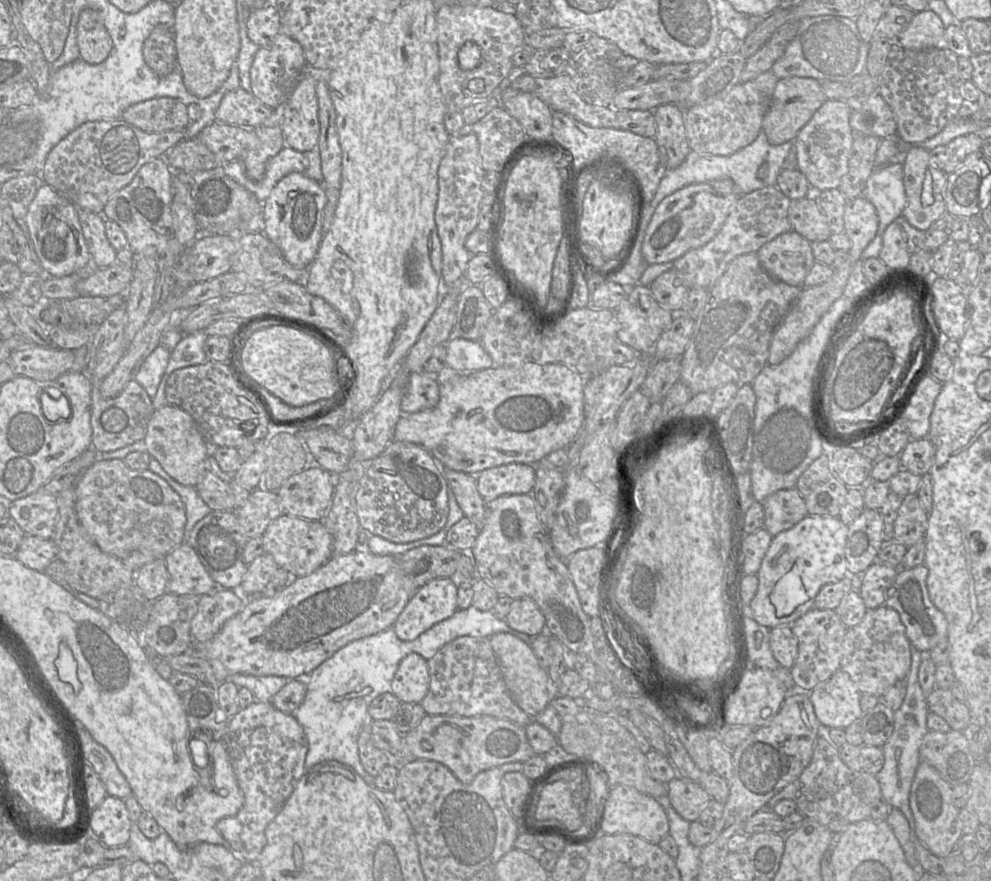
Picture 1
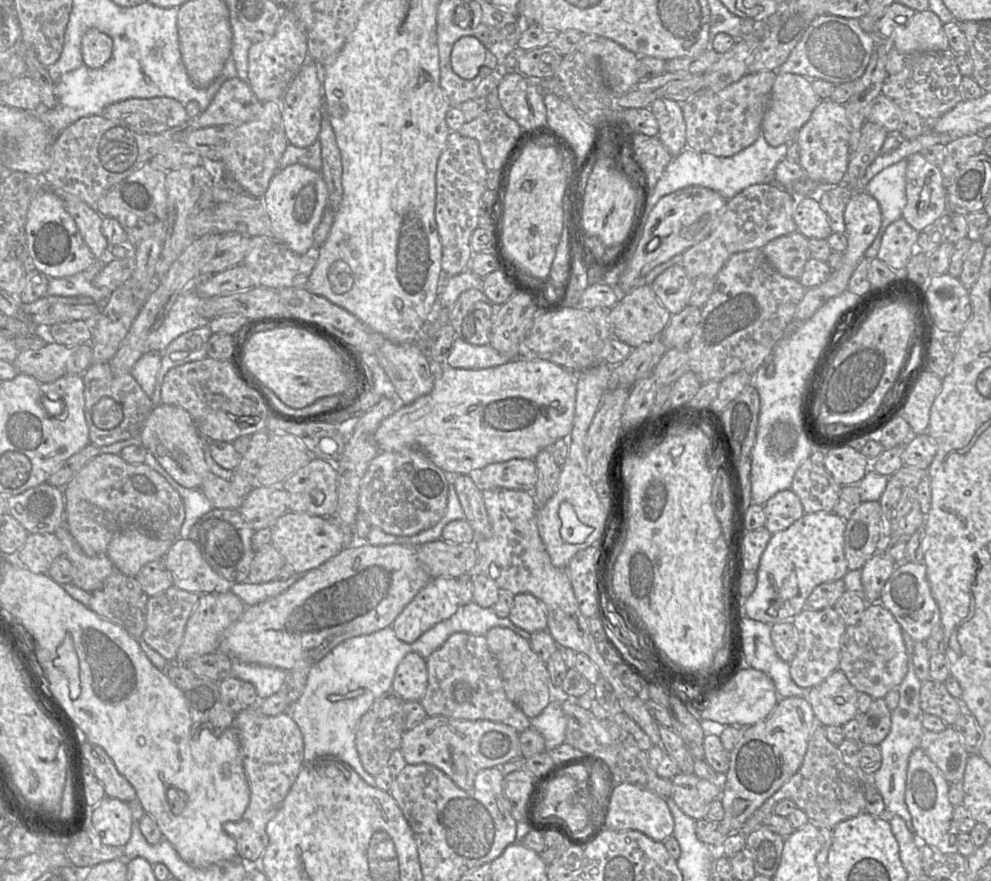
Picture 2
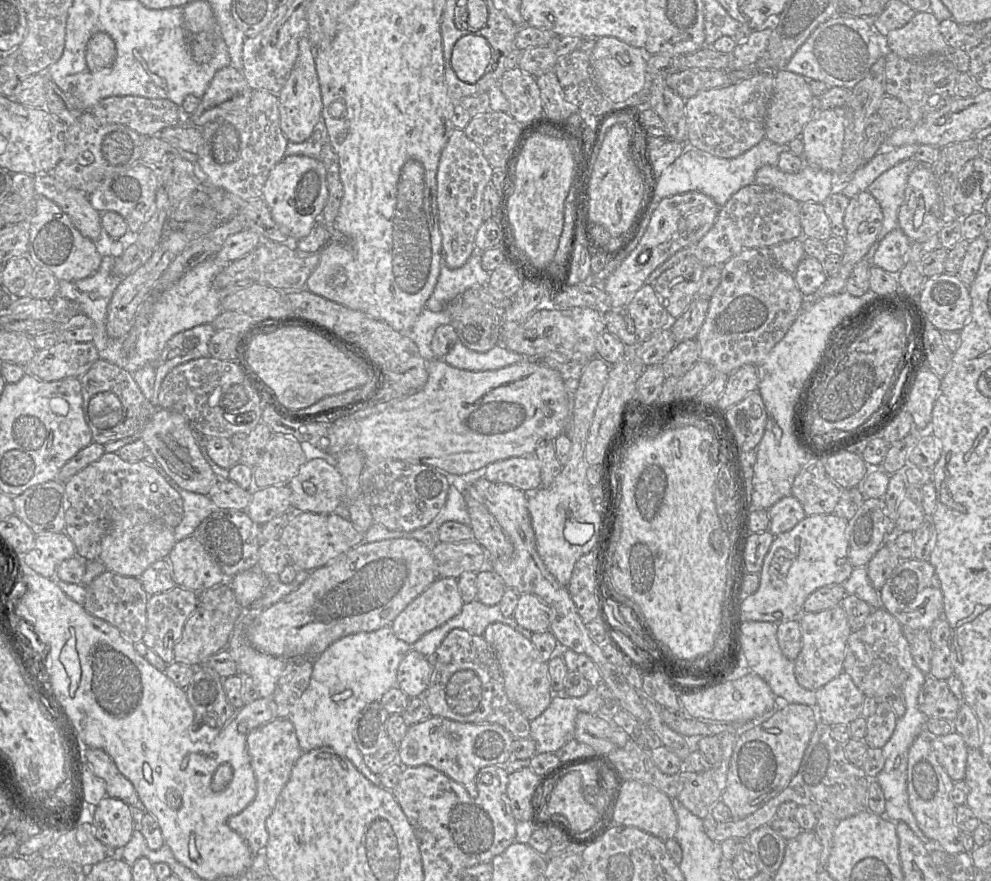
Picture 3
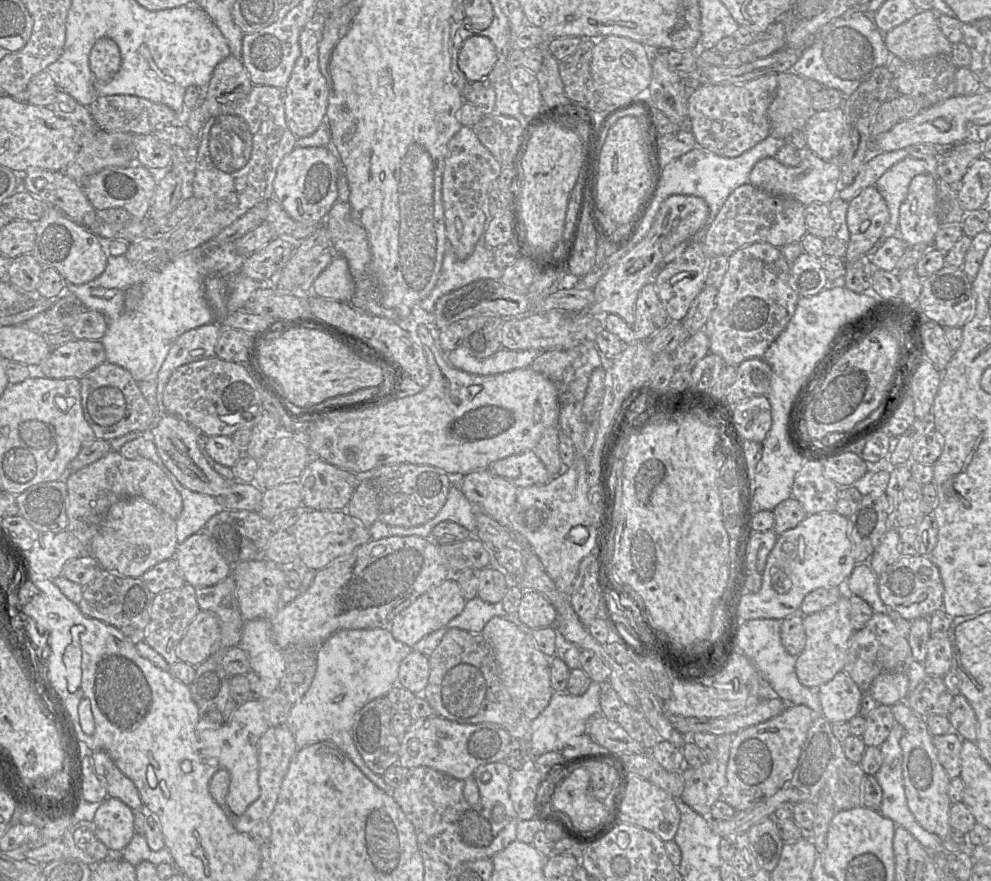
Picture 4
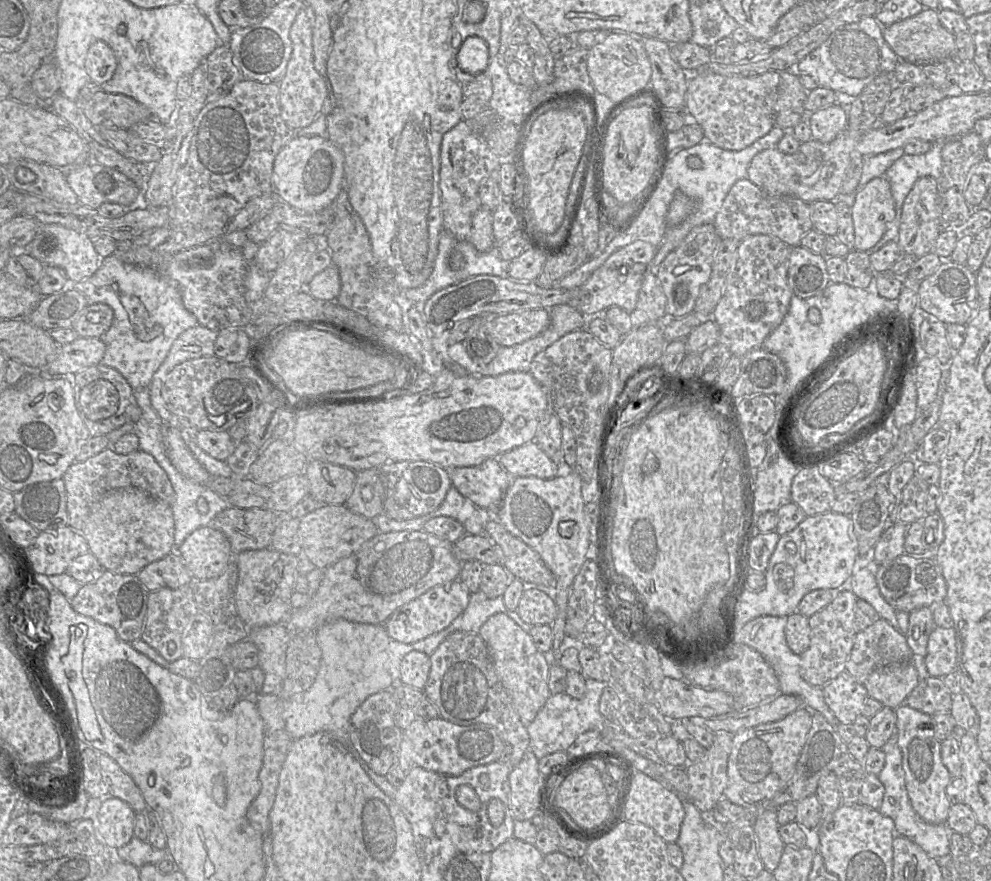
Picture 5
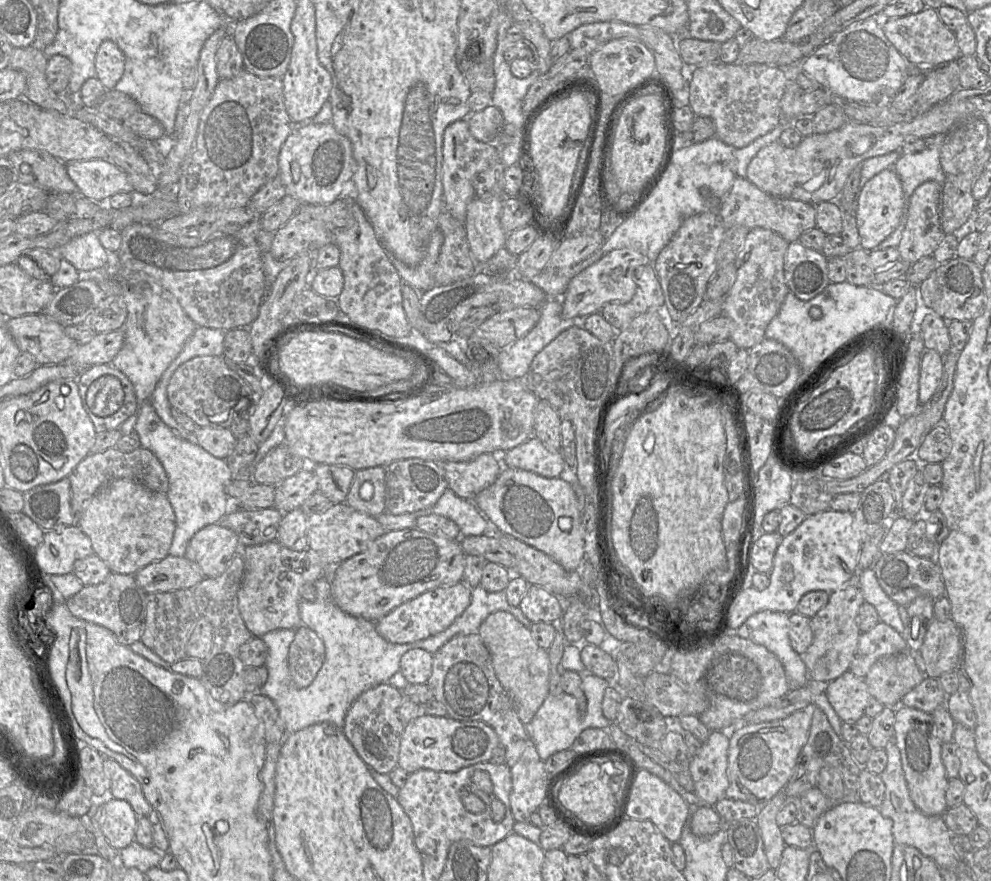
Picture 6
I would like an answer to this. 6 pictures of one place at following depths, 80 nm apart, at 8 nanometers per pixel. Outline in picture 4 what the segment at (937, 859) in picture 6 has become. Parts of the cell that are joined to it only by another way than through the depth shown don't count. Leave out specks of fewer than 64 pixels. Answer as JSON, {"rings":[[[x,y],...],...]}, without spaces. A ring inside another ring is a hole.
{"rings":[[[895,723],[887,739],[879,746],[882,753],[882,765],[874,775],[883,792],[883,799],[879,811],[884,817],[891,819],[896,826],[901,826],[908,830],[925,849],[942,847],[942,840],[936,834],[926,831],[917,822],[908,807],[903,779],[903,755],[900,746],[900,740],[903,734],[903,727]]]}

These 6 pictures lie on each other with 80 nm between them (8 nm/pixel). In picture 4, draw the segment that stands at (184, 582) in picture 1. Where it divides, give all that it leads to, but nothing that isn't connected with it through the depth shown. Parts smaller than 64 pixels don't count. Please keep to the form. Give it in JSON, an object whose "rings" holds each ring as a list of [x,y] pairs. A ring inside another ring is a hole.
{"rings":[[[203,532],[195,533],[179,544],[174,559],[186,583],[194,587],[215,585],[233,571],[215,541]]]}

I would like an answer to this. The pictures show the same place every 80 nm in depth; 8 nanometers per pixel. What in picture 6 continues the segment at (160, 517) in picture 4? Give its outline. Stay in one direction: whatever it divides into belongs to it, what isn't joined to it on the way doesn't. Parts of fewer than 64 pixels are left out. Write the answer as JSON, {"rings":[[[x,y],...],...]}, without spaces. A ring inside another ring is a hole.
{"rings":[[[115,479],[106,483],[78,515],[77,524],[90,538],[94,554],[100,557],[111,572],[135,575],[148,564],[164,559],[169,554],[175,531],[176,518],[165,493],[150,490],[131,479]]]}

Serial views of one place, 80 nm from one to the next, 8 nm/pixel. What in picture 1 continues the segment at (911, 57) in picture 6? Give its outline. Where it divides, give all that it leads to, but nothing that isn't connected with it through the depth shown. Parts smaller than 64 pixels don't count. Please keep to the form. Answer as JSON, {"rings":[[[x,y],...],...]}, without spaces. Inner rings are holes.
{"rings":[[[928,8],[915,12],[908,27],[898,34],[895,41],[910,50],[948,48],[945,27],[940,17]]]}

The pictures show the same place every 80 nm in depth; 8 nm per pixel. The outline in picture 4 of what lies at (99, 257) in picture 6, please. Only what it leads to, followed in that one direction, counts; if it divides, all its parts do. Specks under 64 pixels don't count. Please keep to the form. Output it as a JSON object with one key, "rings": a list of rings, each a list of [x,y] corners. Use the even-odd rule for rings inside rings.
{"rings":[[[50,206],[39,221],[32,224],[35,228],[35,243],[31,255],[42,267],[54,268],[68,284],[73,285],[85,284],[103,273],[107,257],[100,246],[97,236],[87,228],[75,223],[53,206]]]}

